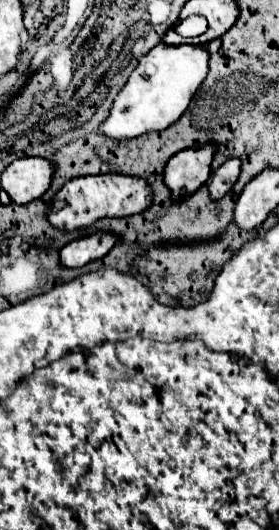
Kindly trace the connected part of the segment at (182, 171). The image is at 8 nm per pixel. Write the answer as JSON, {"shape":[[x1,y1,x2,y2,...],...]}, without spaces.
{"shape":[[206,143,200,149,184,149,168,161,164,171,164,183,172,191,174,199,192,195,208,181,214,151,214,143]]}

